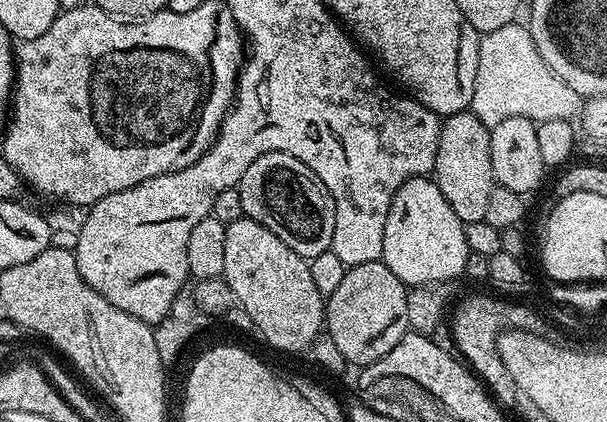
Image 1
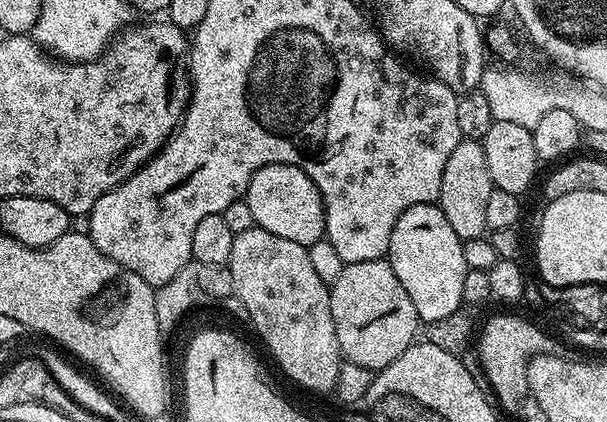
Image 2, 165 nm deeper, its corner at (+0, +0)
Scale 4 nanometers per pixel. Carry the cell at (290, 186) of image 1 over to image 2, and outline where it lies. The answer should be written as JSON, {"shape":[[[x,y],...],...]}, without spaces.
{"shape":[[[293,164],[262,166],[250,178],[247,202],[254,213],[254,225],[281,238],[305,246],[325,239],[324,199],[314,182],[301,168]]]}

